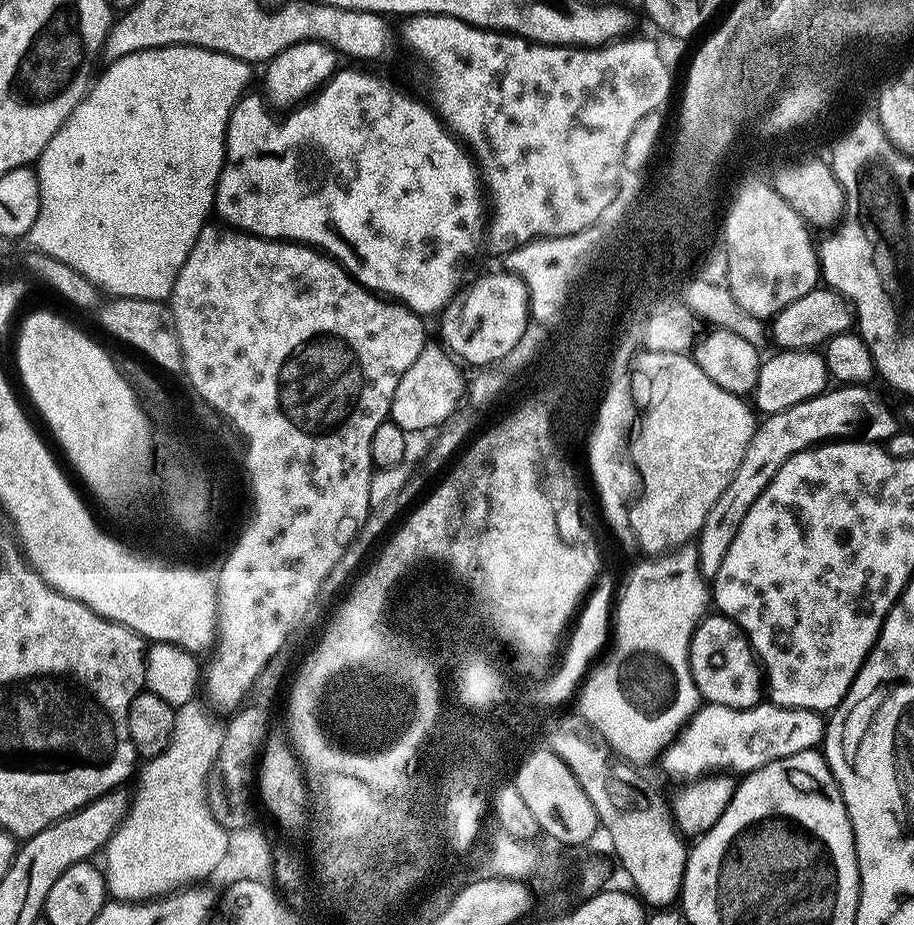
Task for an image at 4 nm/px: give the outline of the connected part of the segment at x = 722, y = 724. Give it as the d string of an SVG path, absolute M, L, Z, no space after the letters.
M771 702L744 709L704 704L685 724L683 732L664 749L664 772L681 782L695 782L709 774L760 772L774 762L794 758L794 754L817 751L825 735L825 721L814 712L779 708Z

